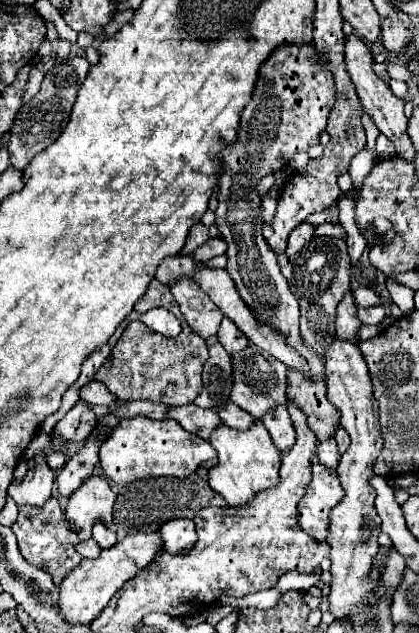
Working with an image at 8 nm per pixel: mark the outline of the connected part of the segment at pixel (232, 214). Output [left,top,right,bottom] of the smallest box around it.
[217,44,339,442]

